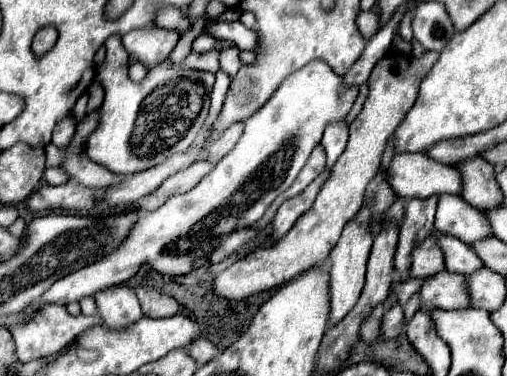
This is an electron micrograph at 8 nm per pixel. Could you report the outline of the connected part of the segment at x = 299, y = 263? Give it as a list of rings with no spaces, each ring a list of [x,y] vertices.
[[[396,52],[386,54],[390,58],[378,60],[376,68],[368,78],[368,98],[364,102],[362,112],[350,124],[350,138],[344,154],[334,164],[330,178],[322,184],[316,202],[310,210],[306,210],[296,224],[290,228],[282,242],[276,242],[268,248],[258,248],[250,252],[246,258],[234,262],[228,270],[220,272],[214,278],[214,294],[228,300],[242,300],[250,294],[270,290],[286,284],[294,276],[300,276],[304,270],[314,264],[324,264],[334,244],[340,240],[342,228],[360,212],[366,196],[368,182],[378,174],[382,152],[394,134],[396,126],[404,120],[410,108],[416,102],[418,86],[428,70],[436,64],[438,52],[426,52],[420,58],[402,56]]]

